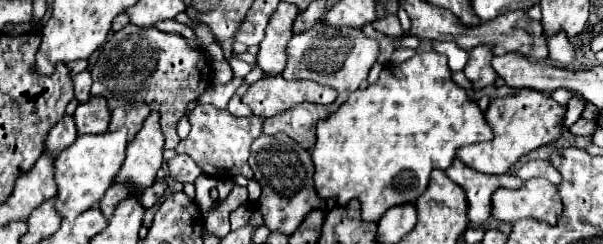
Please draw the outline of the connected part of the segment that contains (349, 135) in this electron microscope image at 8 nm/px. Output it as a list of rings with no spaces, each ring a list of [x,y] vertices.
[[[417,52],[403,64],[383,68],[375,84],[353,92],[329,120],[321,120],[317,126],[317,142],[311,150],[315,190],[321,198],[337,198],[339,206],[359,198],[361,216],[377,222],[387,208],[417,200],[427,188],[431,170],[447,170],[461,146],[485,140],[493,140],[493,130],[477,102],[469,100],[467,92],[451,80],[447,58],[437,52]]]

